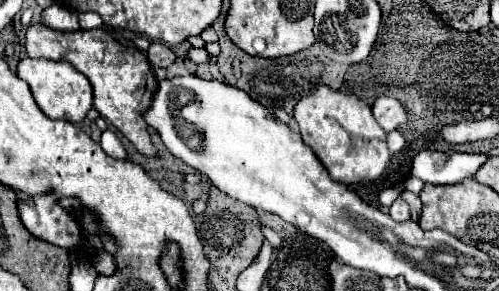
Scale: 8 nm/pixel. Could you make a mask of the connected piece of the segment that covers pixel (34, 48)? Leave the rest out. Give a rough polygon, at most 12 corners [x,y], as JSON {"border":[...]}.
{"border":[[104,29],[26,31],[28,57],[68,61],[94,107],[144,155],[158,87],[140,49]]}

